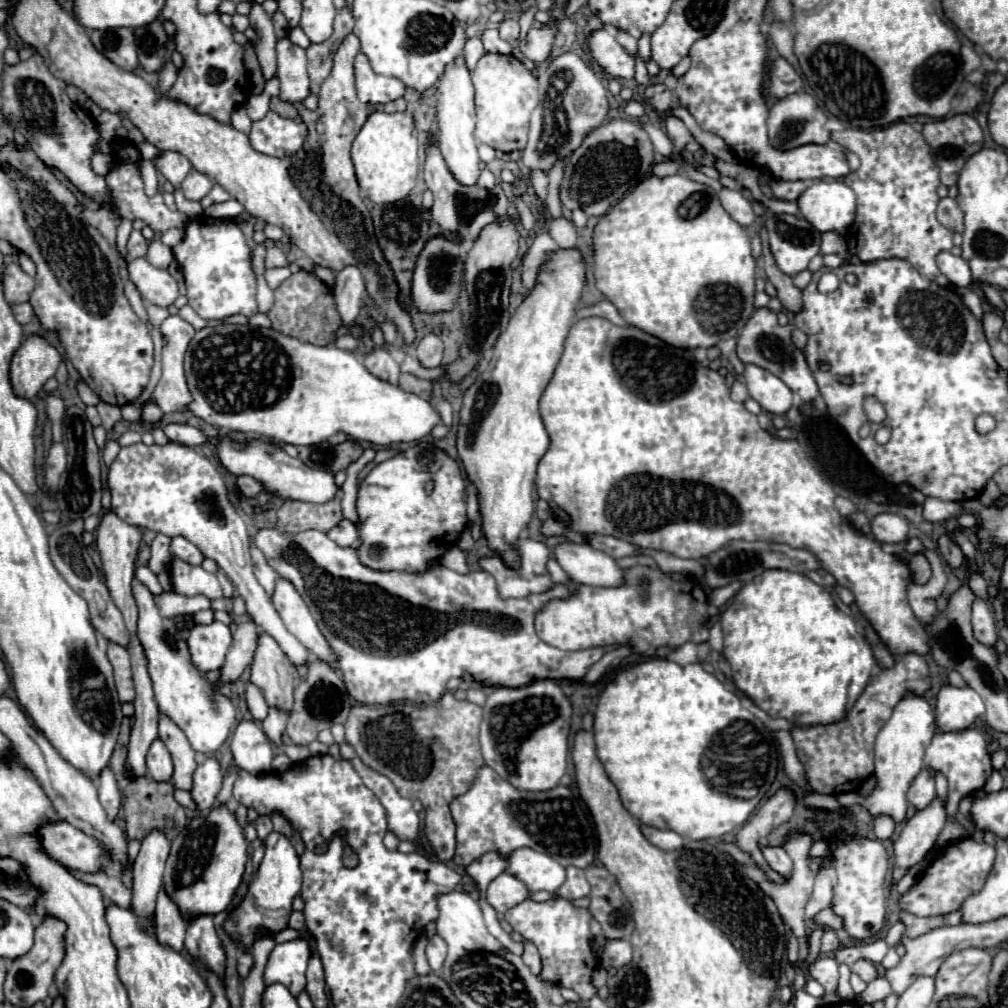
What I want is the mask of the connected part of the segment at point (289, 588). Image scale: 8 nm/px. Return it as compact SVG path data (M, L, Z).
M280 578L272 596L274 608L284 620L286 628L320 660L336 662L336 652L328 646L328 640L322 636L316 620L312 618L306 602L300 598L296 588Z

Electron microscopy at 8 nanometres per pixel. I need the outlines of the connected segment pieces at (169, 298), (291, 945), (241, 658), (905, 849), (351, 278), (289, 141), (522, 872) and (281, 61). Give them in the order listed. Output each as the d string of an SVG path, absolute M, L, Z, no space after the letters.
M136 258L128 262L128 274L144 300L156 306L170 306L178 298L176 280L168 274L168 270L154 268L146 262L146 258Z
M306 938L276 944L268 966L264 968L264 982L284 984L292 996L298 996L306 988L306 968L312 956L312 948Z
M242 622L232 634L232 646L228 650L228 658L220 668L222 682L234 682L240 678L246 666L252 664L254 648L258 640L258 626L254 622Z
M936 796L924 810L918 810L912 818L906 820L900 838L894 842L894 882L898 882L912 864L920 862L930 852L930 848L936 844L938 834L944 828L944 822L946 810L940 796Z
M346 266L344 270L336 272L336 286L334 286L334 298L338 312L342 316L342 322L346 326L352 326L360 314L360 300L364 288L364 278L356 266Z
M268 112L262 120L252 122L248 138L254 150L268 156L286 158L302 148L306 134L308 130L304 122L282 118L276 112Z
M518 848L510 854L508 874L520 878L532 892L548 890L556 892L566 880L566 870L554 858L536 852L532 848Z
M280 38L276 42L278 56L278 76L280 76L280 98L284 102L302 102L308 94L308 74L306 74L306 52L292 44L290 38Z

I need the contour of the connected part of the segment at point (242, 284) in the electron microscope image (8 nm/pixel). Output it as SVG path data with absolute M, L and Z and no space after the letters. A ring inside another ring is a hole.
M196 216L184 228L184 240L172 248L186 282L188 304L204 320L222 320L234 314L254 316L256 308L256 274L252 268L252 250L234 220Z

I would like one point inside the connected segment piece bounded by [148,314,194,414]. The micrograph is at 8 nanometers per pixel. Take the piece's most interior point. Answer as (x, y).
(171, 393)

